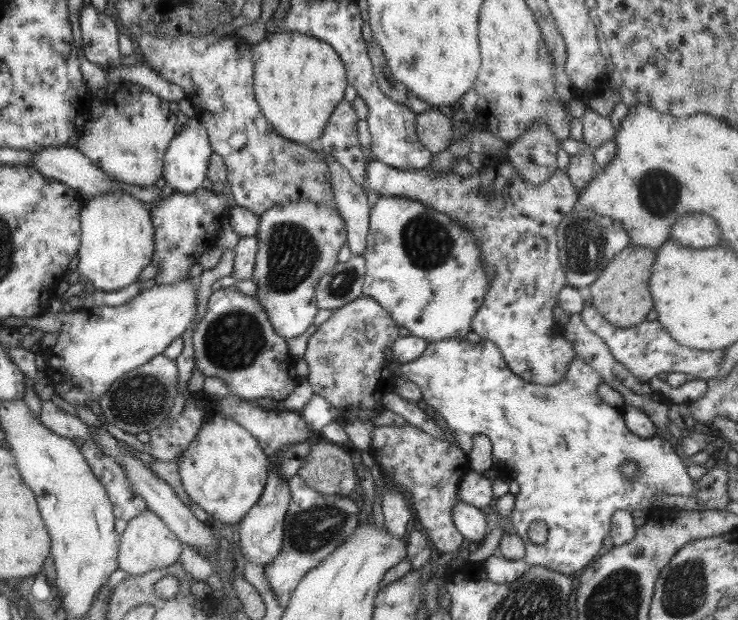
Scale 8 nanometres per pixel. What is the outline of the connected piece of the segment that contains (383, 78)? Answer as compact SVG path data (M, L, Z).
M372 41L369 49L367 46L367 50L367 56L372 65L373 77L379 91L393 103L405 104L407 96L411 96L411 93L405 89L403 84L391 77L391 73L389 73L389 68L387 67L387 60L383 57L382 50L374 41Z

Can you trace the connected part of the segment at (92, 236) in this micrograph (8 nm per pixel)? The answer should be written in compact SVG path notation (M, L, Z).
M113 190L82 200L78 213L80 241L76 270L88 289L113 292L135 282L141 269L150 264L153 252L154 230L146 204L122 190Z

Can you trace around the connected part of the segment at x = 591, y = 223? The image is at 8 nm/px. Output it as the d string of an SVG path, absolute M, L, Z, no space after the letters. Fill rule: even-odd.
M590 210L565 215L556 230L556 242L558 261L563 267L566 284L575 289L589 286L615 254L629 245L628 236L618 222Z

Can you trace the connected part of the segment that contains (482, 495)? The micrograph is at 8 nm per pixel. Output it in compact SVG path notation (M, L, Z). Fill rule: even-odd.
M471 470L460 478L457 494L459 501L478 509L492 504L495 500L489 480Z

